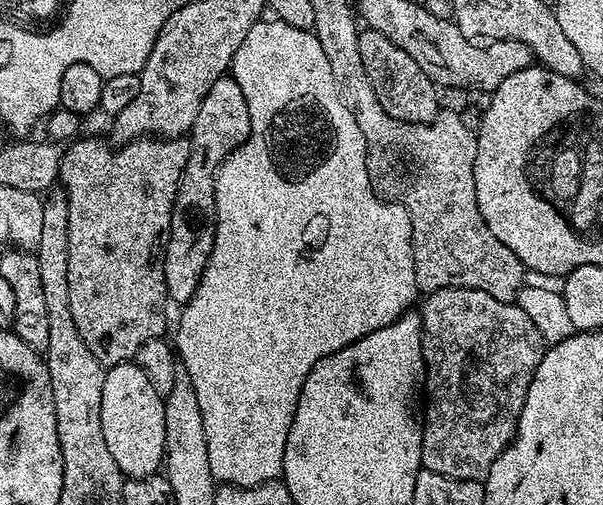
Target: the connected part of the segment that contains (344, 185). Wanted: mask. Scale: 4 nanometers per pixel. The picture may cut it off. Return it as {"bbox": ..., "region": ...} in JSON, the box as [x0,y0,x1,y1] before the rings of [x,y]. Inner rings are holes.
{"bbox":[173,25,417,487],"region":[[[257,25],[257,26],[255,26],[255,27],[254,27],[254,28],[253,28],[253,29],[249,29],[249,33],[248,33],[248,34],[247,34],[247,35],[246,35],[246,37],[245,37],[245,41],[241,41],[241,49],[237,49],[237,53],[236,53],[236,54],[235,54],[235,56],[234,56],[234,57],[233,57],[233,61],[232,61],[232,62],[231,62],[231,70],[230,70],[230,72],[229,72],[229,75],[230,75],[230,78],[233,78],[233,79],[235,79],[235,80],[236,80],[236,81],[237,81],[237,85],[241,85],[241,93],[245,93],[245,105],[249,105],[249,121],[250,121],[250,122],[251,122],[251,135],[250,135],[250,137],[248,137],[248,139],[247,139],[247,140],[245,140],[245,142],[244,142],[244,143],[242,143],[242,144],[241,144],[241,145],[240,145],[240,146],[239,146],[239,148],[237,148],[237,150],[236,150],[236,151],[232,151],[232,152],[231,152],[231,154],[230,154],[230,155],[228,155],[228,157],[227,157],[227,160],[226,160],[226,161],[225,161],[225,162],[223,162],[223,164],[221,164],[221,165],[220,165],[220,166],[219,166],[219,172],[218,172],[218,173],[217,173],[217,177],[216,177],[216,178],[215,178],[215,240],[214,240],[214,241],[213,241],[213,253],[212,253],[212,254],[211,254],[211,256],[210,256],[210,257],[209,257],[209,261],[208,261],[208,262],[207,262],[207,268],[206,268],[206,269],[205,269],[205,273],[204,273],[204,274],[203,274],[203,276],[202,276],[202,277],[201,277],[201,285],[197,285],[197,293],[196,293],[196,294],[195,294],[195,296],[194,296],[194,297],[193,297],[193,298],[192,298],[192,299],[191,299],[191,300],[189,300],[189,302],[187,302],[187,303],[185,303],[185,304],[182,304],[182,307],[181,307],[181,310],[180,310],[180,311],[183,311],[183,312],[181,312],[181,313],[180,313],[180,315],[179,315],[179,328],[177,328],[177,329],[176,329],[176,331],[175,331],[175,339],[174,339],[174,338],[173,338],[173,347],[174,347],[174,350],[175,350],[175,351],[176,351],[176,352],[177,352],[177,357],[178,357],[178,360],[179,360],[179,361],[180,361],[180,362],[181,362],[181,363],[182,363],[182,364],[183,364],[183,362],[185,362],[185,363],[191,363],[191,364],[189,364],[189,365],[187,365],[187,364],[185,364],[185,365],[186,365],[186,367],[185,367],[185,370],[186,370],[186,372],[187,372],[187,376],[188,376],[188,377],[189,377],[189,381],[190,381],[190,382],[191,382],[191,384],[192,384],[192,385],[193,385],[193,393],[197,393],[197,405],[201,405],[201,421],[205,421],[205,441],[206,441],[206,442],[207,442],[207,444],[208,444],[208,445],[209,445],[209,469],[210,469],[210,470],[211,470],[211,472],[212,472],[212,473],[213,473],[213,477],[214,477],[214,478],[215,478],[215,481],[216,481],[216,484],[219,484],[219,485],[226,485],[226,486],[228,486],[228,487],[256,487],[256,486],[257,486],[257,485],[261,485],[261,484],[262,484],[262,483],[270,483],[270,482],[272,482],[272,481],[275,481],[275,480],[278,480],[278,479],[279,479],[279,478],[280,478],[280,476],[282,476],[282,474],[283,474],[283,454],[284,454],[284,453],[285,453],[285,441],[286,441],[286,440],[287,440],[287,438],[288,438],[288,437],[289,437],[289,425],[293,425],[293,417],[294,417],[294,416],[295,416],[295,410],[296,410],[296,409],[297,409],[297,401],[298,401],[298,400],[299,400],[299,394],[300,394],[300,393],[301,393],[301,389],[302,389],[302,388],[303,388],[303,386],[304,386],[304,385],[305,385],[305,377],[309,377],[309,369],[313,369],[313,365],[317,365],[317,361],[321,361],[321,357],[329,357],[329,356],[330,356],[330,355],[332,355],[332,354],[333,354],[333,353],[337,353],[337,352],[338,352],[338,351],[340,351],[340,350],[341,350],[341,349],[345,349],[345,348],[346,348],[346,347],[348,347],[348,346],[349,346],[349,345],[353,345],[353,344],[354,344],[354,343],[355,343],[355,342],[357,342],[357,340],[358,340],[358,339],[360,339],[360,338],[361,338],[361,337],[365,337],[365,336],[366,336],[366,335],[368,335],[368,334],[369,334],[369,333],[373,333],[373,332],[374,332],[374,331],[376,331],[376,330],[377,330],[377,329],[385,329],[385,325],[393,325],[393,321],[397,321],[397,320],[398,320],[398,319],[400,319],[400,318],[401,318],[401,317],[402,317],[402,315],[405,315],[405,314],[407,314],[407,312],[408,312],[408,311],[410,311],[410,310],[412,310],[412,307],[413,307],[413,304],[414,304],[414,303],[411,303],[411,302],[413,302],[413,301],[414,301],[414,299],[415,299],[415,295],[416,295],[416,296],[417,296],[417,288],[416,288],[416,286],[415,286],[415,277],[414,277],[414,249],[413,249],[413,247],[412,247],[412,244],[411,244],[411,223],[410,223],[410,215],[409,215],[409,213],[408,213],[408,212],[407,212],[407,210],[406,210],[406,208],[404,208],[404,207],[403,207],[403,205],[401,205],[401,204],[399,204],[399,203],[388,203],[388,202],[384,202],[384,201],[382,201],[382,200],[381,200],[381,199],[378,199],[378,198],[376,198],[376,195],[375,195],[375,193],[374,193],[374,190],[373,190],[373,188],[372,188],[372,187],[371,187],[371,185],[370,185],[370,179],[369,179],[369,173],[368,173],[368,172],[367,172],[367,171],[366,171],[366,155],[367,155],[367,153],[366,153],[366,143],[365,143],[365,137],[364,137],[364,136],[363,136],[363,134],[362,134],[362,133],[361,133],[361,129],[360,129],[360,128],[359,128],[359,126],[358,126],[358,125],[357,125],[357,121],[356,121],[356,120],[355,120],[355,118],[354,118],[354,117],[353,117],[353,113],[352,113],[352,112],[351,112],[351,111],[350,111],[350,110],[349,110],[349,109],[348,109],[348,108],[347,108],[347,106],[346,106],[346,105],[345,105],[345,101],[344,101],[344,100],[343,100],[343,99],[342,99],[342,98],[341,98],[341,96],[339,96],[339,90],[338,90],[338,89],[337,89],[337,85],[336,85],[336,84],[335,84],[335,82],[334,82],[334,81],[333,81],[333,73],[332,73],[332,72],[331,72],[331,70],[330,70],[330,69],[329,69],[329,57],[325,57],[325,49],[321,49],[321,41],[317,41],[317,37],[316,37],[316,36],[315,36],[315,32],[314,32],[314,30],[309,30],[309,31],[306,31],[306,30],[305,30],[305,29],[297,29],[297,28],[296,28],[296,27],[284,27],[284,26],[282,26],[282,25],[274,25],[274,26],[275,26],[275,27],[263,27],[263,26],[264,26],[264,25]],[[214,363],[219,363],[219,367],[220,367],[220,371],[219,371],[219,375],[220,375],[220,376],[219,376],[219,375],[207,375],[207,367],[211,367],[211,366],[213,366],[213,365],[214,365]],[[230,370],[231,370],[231,371],[259,371],[259,372],[257,372],[257,373],[256,373],[256,375],[255,375],[255,379],[256,379],[256,380],[255,380],[255,379],[227,379],[227,378],[229,378],[229,377],[230,377],[230,375],[231,375],[231,371],[230,371]],[[258,382],[259,382],[259,383],[292,383],[292,387],[291,387],[291,391],[259,391],[259,383],[258,383]]]}

